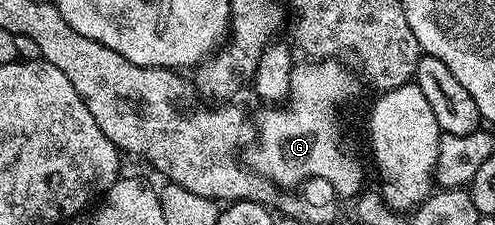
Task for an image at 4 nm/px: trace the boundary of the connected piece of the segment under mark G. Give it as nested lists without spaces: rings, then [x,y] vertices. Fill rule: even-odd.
[[[303,60],[300,66],[299,63],[292,65],[286,101],[268,105],[263,108],[267,110],[260,112],[259,119],[254,119],[255,141],[246,151],[246,165],[280,188],[298,188],[309,180],[320,178],[333,184],[340,199],[354,199],[364,189],[363,166],[343,147],[343,134],[339,131],[339,109],[358,96],[359,86],[360,75],[339,60]]]

